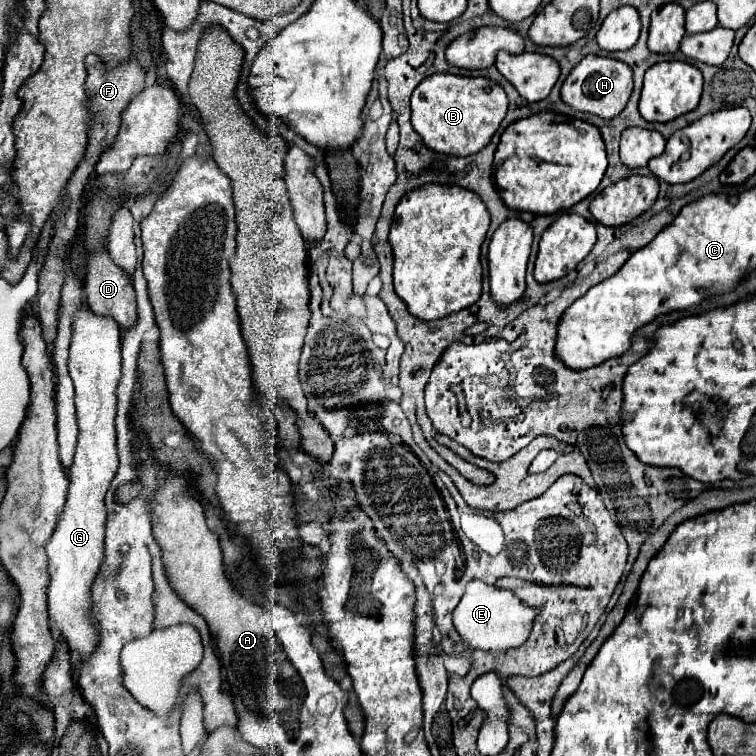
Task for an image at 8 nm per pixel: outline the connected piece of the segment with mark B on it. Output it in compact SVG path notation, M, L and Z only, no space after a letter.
M434 74L412 94L412 126L428 150L448 156L470 156L488 146L506 116L506 108L504 90L488 78Z

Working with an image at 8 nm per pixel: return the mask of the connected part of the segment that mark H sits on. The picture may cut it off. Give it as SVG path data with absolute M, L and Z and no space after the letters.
M586 56L580 64L572 68L572 72L568 74L568 78L564 80L560 88L560 96L564 104L586 114L596 114L604 120L616 118L626 108L630 94L632 94L630 66L620 60L610 60L610 58L600 58L600 56Z

